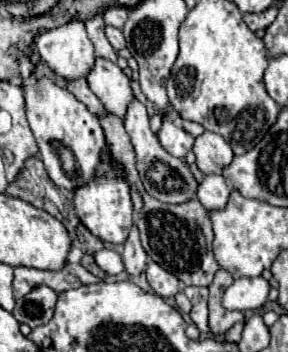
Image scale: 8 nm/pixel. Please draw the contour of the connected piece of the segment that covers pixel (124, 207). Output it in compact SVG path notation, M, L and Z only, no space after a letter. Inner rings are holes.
M104 147L100 153L100 163L96 167L94 177L74 189L72 207L78 219L86 225L86 229L100 237L106 243L122 245L128 237L128 231L132 227L132 199L130 199L130 183L126 181L126 171L120 163L114 161L114 157Z

